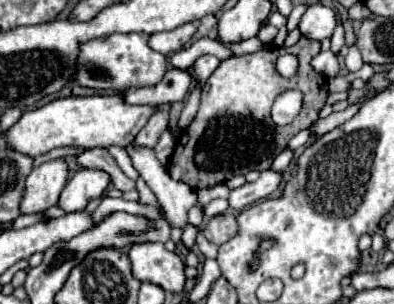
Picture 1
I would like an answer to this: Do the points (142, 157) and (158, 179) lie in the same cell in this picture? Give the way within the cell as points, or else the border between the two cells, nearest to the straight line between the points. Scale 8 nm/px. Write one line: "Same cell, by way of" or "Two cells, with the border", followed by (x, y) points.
Same cell, by way of (153, 167)

